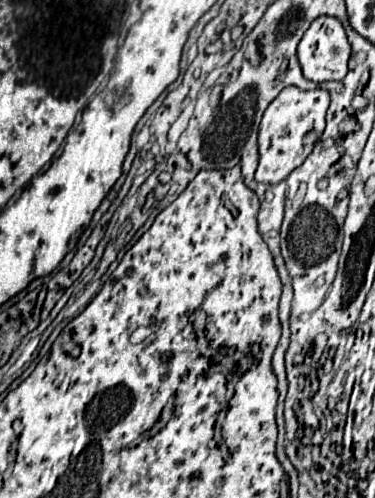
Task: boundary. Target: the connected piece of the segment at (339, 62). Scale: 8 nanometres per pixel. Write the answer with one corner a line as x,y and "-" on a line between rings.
318,17
310,29
304,33
300,45
298,45
298,61
302,67
302,73
310,81
342,81
342,77
348,73
348,57
350,57
350,43
346,39
344,27
336,17

